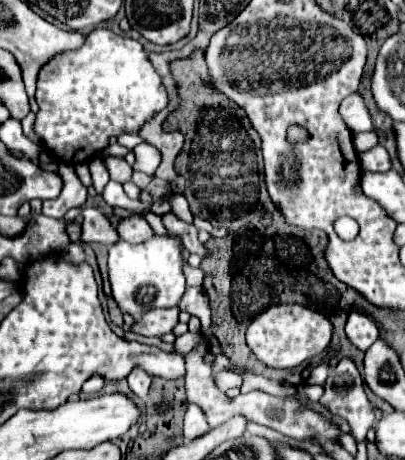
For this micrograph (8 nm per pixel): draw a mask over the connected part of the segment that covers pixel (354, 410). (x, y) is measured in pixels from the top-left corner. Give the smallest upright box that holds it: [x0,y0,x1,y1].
[319,358,375,440]

